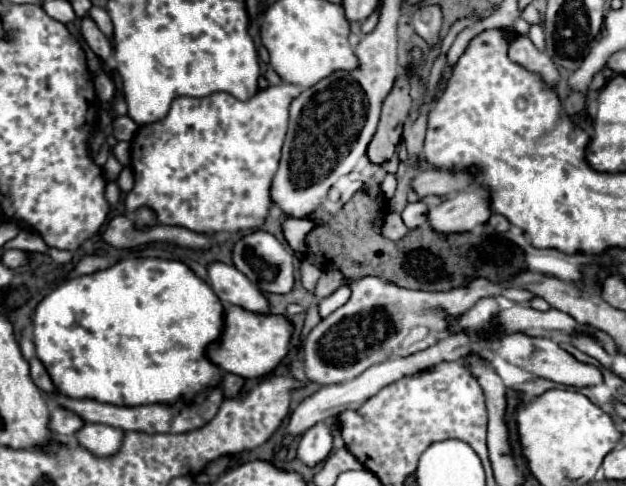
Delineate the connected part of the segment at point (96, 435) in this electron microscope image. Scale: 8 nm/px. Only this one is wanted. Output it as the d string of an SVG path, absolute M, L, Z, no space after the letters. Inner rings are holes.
M84 424L76 432L78 444L96 456L116 454L122 444L122 436L124 436L124 430L118 430L106 424Z

